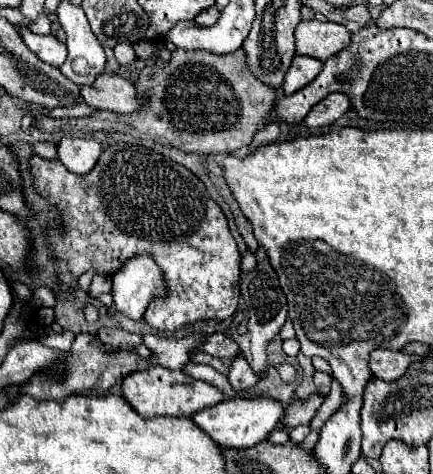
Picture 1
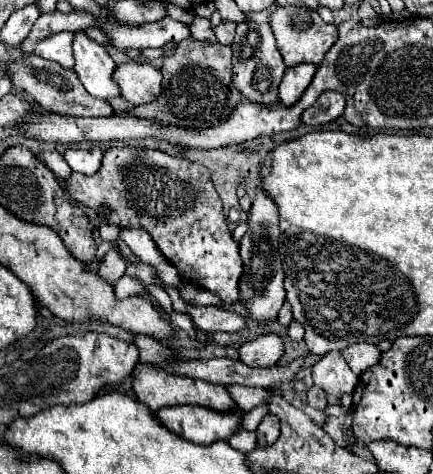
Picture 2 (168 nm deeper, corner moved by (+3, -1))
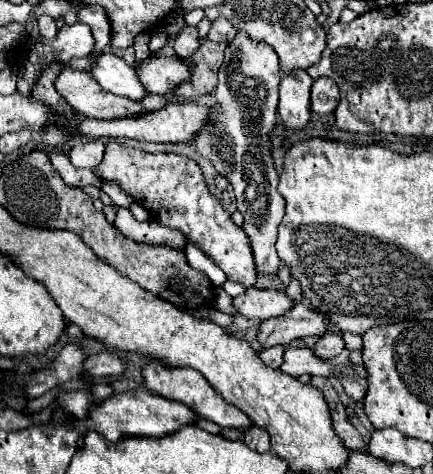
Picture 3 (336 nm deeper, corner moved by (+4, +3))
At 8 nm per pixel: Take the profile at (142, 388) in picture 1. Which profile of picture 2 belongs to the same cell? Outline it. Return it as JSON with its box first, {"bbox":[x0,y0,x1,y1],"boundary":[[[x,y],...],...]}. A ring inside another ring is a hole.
{"bbox":[133,364,237,412],"boundary":[[[145,364],[137,366],[133,372],[133,390],[137,394],[137,400],[145,406],[149,406],[149,410],[157,410],[163,406],[175,406],[175,404],[197,404],[197,406],[205,406],[211,410],[219,410],[219,412],[231,412],[237,408],[235,400],[231,398],[227,386],[221,384],[211,384],[205,380],[195,380],[195,378],[187,378],[187,376],[177,376],[177,374],[165,374],[159,372],[157,368],[147,368]]]}

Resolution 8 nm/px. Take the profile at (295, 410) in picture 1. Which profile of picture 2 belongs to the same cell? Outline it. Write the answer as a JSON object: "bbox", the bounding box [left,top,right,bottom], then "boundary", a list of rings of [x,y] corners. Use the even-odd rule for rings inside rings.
{"bbox":[257,414,279,448],"boundary":[[[267,414],[257,428],[257,448],[267,448],[275,444],[277,438],[279,438],[279,418],[275,414]]]}

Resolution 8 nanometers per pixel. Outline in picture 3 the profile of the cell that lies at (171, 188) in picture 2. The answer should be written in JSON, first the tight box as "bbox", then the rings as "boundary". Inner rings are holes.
{"bbox":[92,142,258,288],"boundary":[[[112,142],[106,146],[100,166],[92,172],[104,182],[118,184],[132,200],[150,212],[152,220],[180,230],[188,242],[198,246],[216,262],[228,280],[238,282],[244,288],[250,288],[256,282],[258,276],[244,230],[232,222],[230,214],[222,208],[222,202],[208,190],[202,170],[194,160],[172,152],[152,154],[142,148]]]}

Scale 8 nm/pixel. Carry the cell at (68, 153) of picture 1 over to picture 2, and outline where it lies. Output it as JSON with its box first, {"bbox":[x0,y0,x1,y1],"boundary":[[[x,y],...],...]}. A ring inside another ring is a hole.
{"bbox":[63,148,103,174],"boundary":[[[69,148],[63,152],[67,164],[71,166],[71,170],[81,172],[81,174],[93,174],[101,168],[101,160],[103,160],[103,150],[101,148],[87,148],[87,150],[75,150]]]}

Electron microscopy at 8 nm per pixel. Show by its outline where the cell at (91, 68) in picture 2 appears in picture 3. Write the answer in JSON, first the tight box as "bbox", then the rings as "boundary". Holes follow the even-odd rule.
{"bbox":[88,54,148,100],"boundary":[[[92,54],[92,68],[88,72],[106,92],[126,96],[130,100],[140,100],[148,94],[140,88],[134,68],[114,54]]]}

